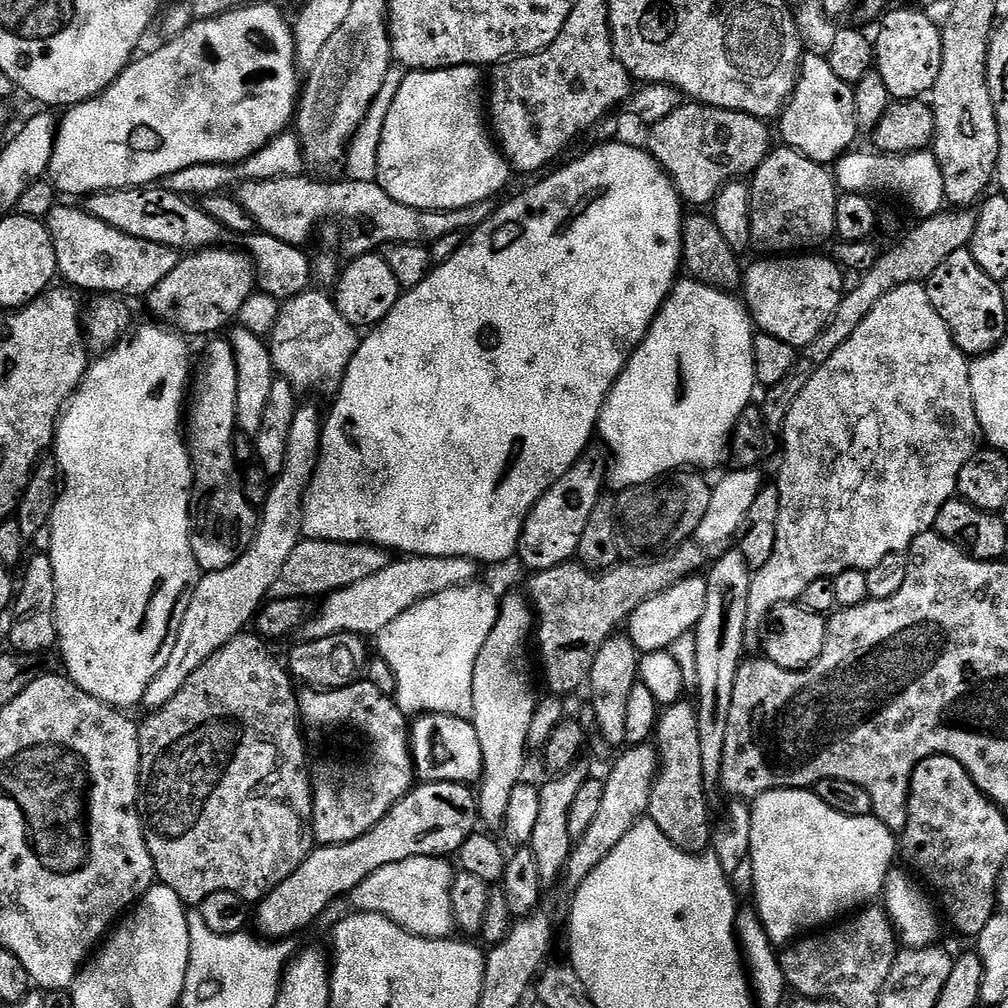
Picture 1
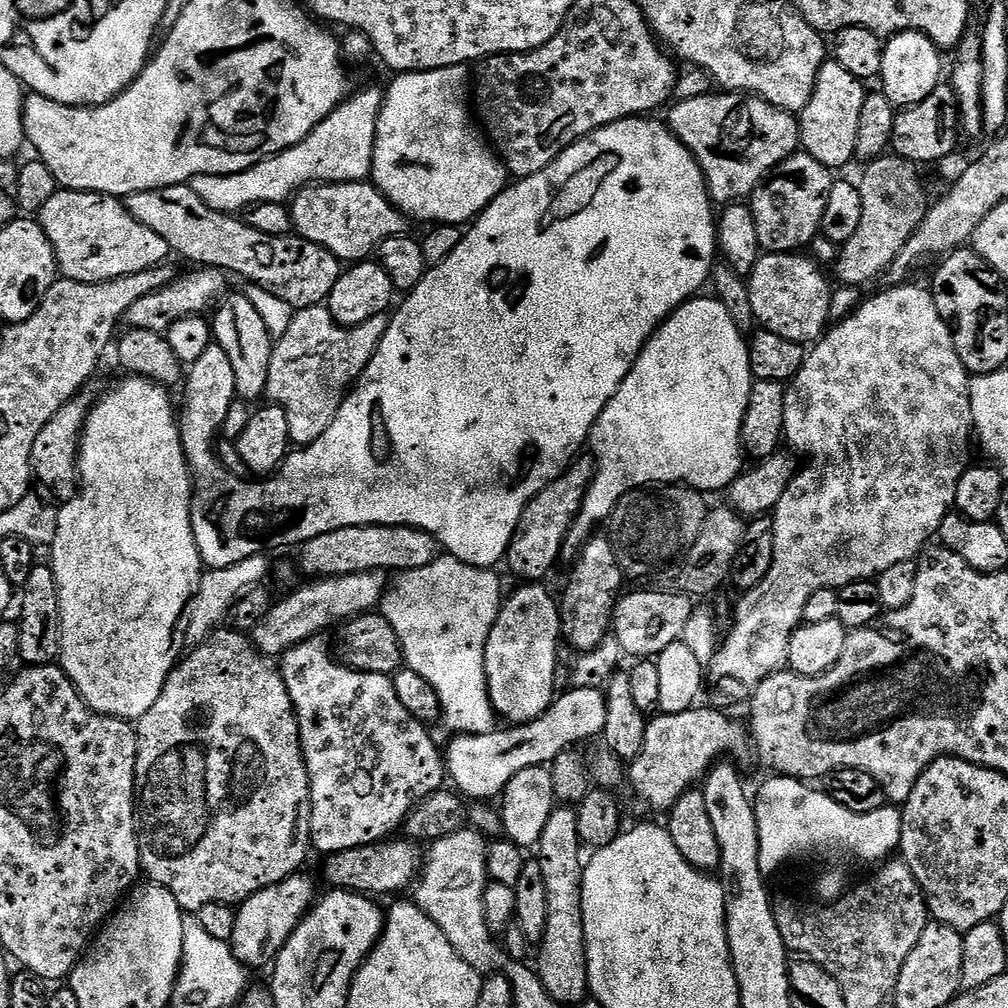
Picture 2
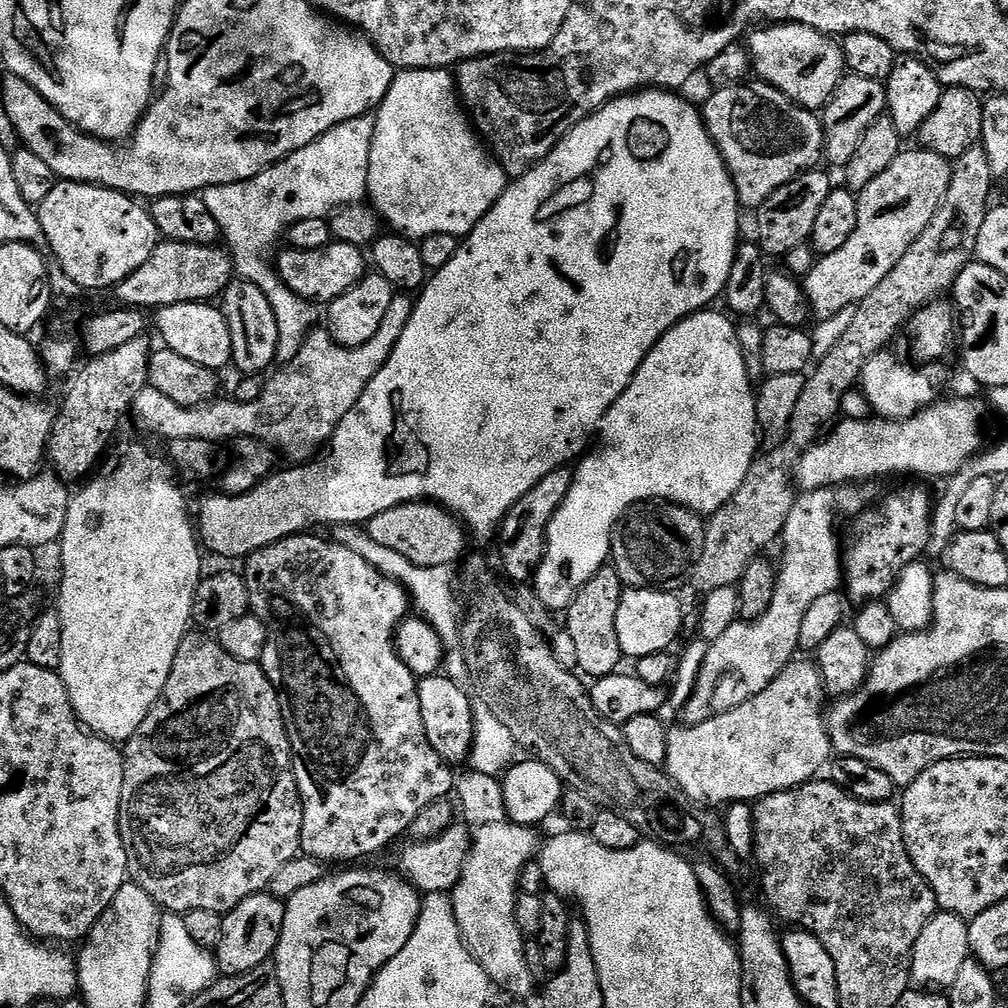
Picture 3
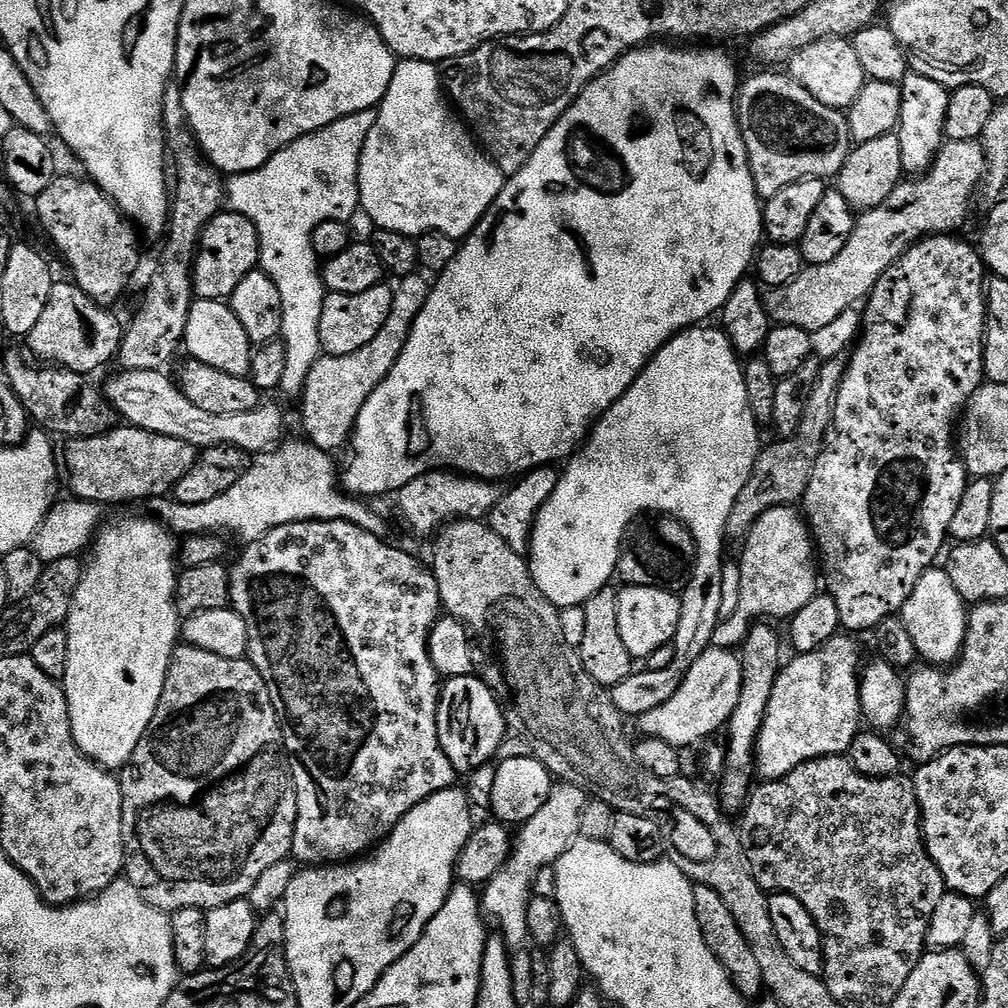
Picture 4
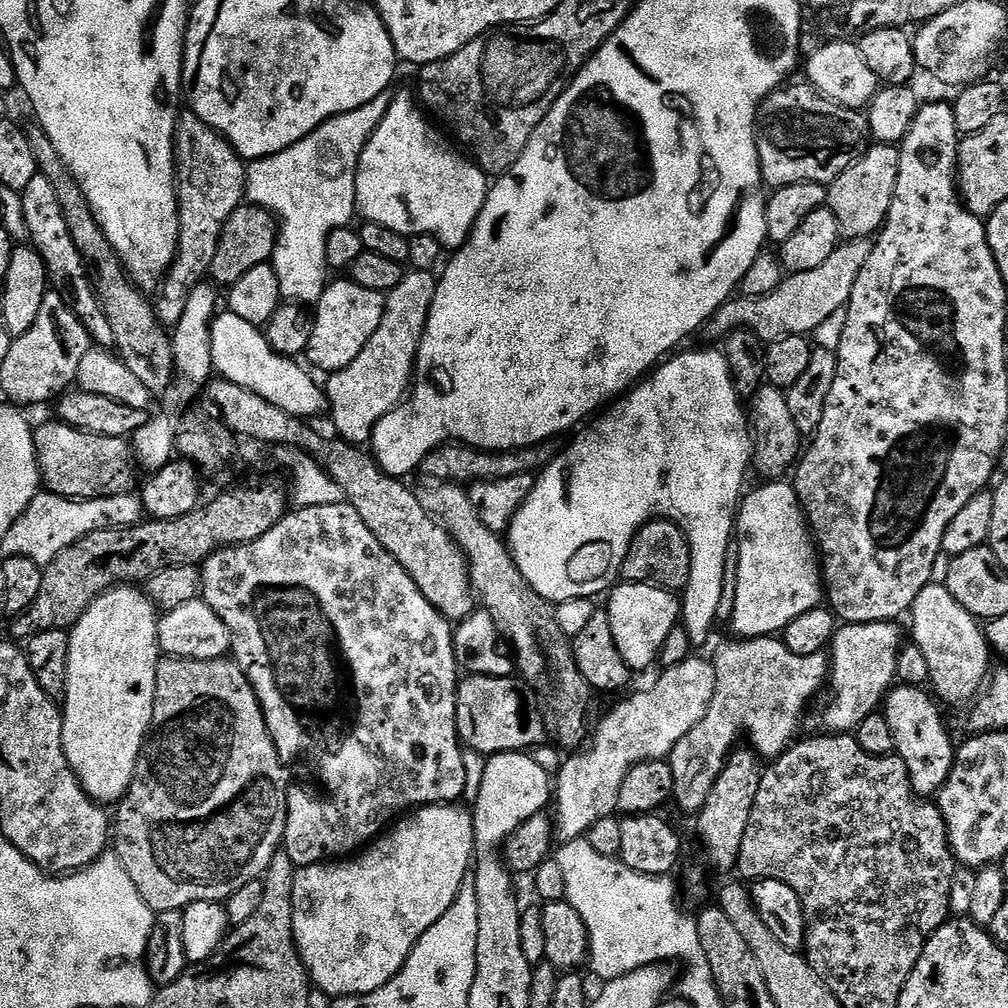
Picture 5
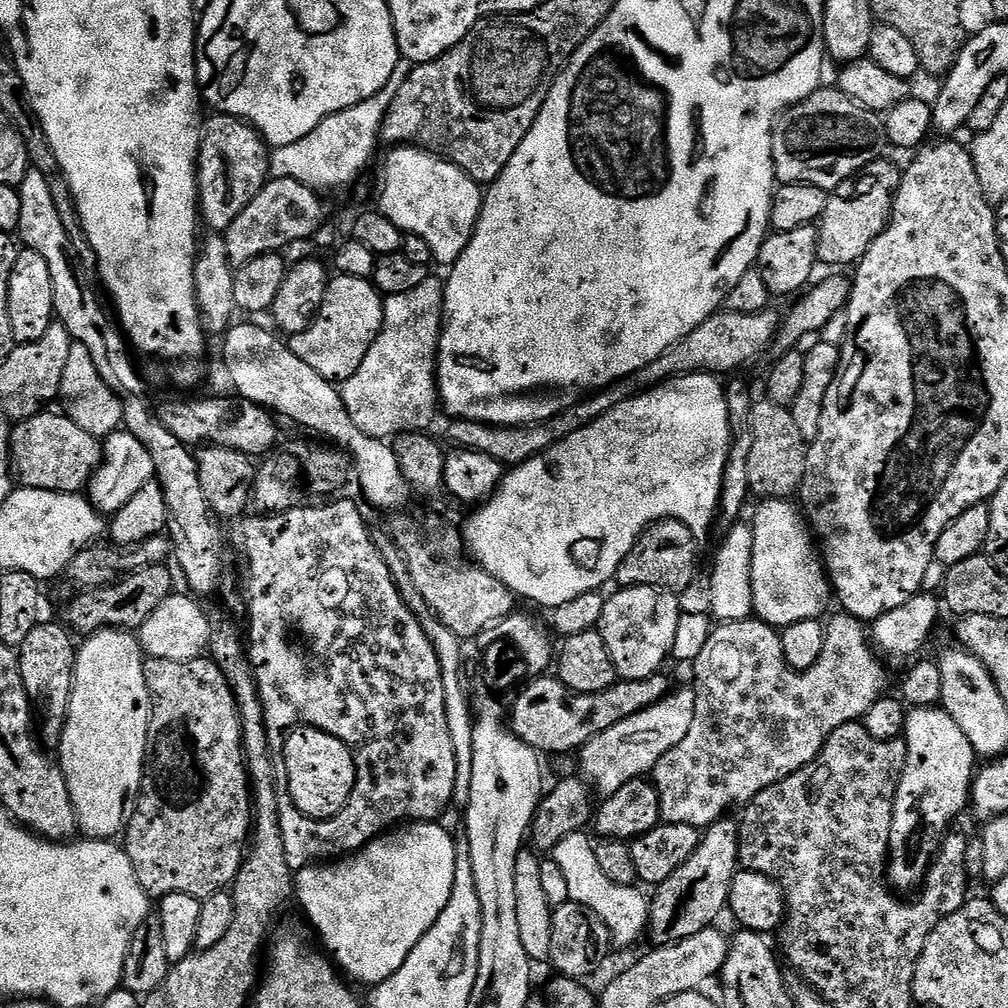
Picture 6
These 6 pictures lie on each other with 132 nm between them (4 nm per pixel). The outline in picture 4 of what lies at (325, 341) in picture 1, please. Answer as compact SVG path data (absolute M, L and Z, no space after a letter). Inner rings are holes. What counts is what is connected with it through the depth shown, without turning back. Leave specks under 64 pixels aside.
M427 275L405 276L397 284L400 285L395 285L392 293L392 313L390 318L386 318L386 326L378 330L378 338L374 338L374 342L366 342L362 350L354 350L354 354L349 356L321 355L306 378L306 386L299 401L300 412L304 415L303 435L326 453L335 453L335 448L340 448L343 444L345 447L351 441L352 433L356 431L358 414L362 406L366 406L366 398L370 398L370 394L384 381L386 374L390 374L398 354L402 354L406 346L408 335L422 306L426 306L430 291ZM120 370L117 373L106 387L108 402L133 428L182 438L182 442L190 442L198 450L229 444L249 454L267 452L285 439L284 412L276 404L261 402L254 410L242 414L210 414L194 406L180 391L177 381L167 376L167 371Z

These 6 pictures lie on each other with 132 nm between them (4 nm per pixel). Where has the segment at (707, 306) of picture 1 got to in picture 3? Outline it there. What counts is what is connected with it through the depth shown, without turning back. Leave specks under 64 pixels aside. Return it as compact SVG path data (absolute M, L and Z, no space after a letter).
M716 310L695 312L692 316L687 316L685 320L679 320L653 346L652 353L644 359L642 366L634 374L630 386L626 386L626 390L620 395L618 402L614 402L614 406L610 406L610 410L602 418L598 429L598 441L600 440L600 445L596 449L593 447L575 465L570 494L566 494L562 506L554 514L554 518L550 522L550 526L548 527L548 546L544 550L544 560L540 563L539 568L537 568L534 577L534 587L538 598L553 613L560 614L567 610L572 599L578 594L578 590L582 586L586 586L586 582L590 582L590 578L594 578L594 574L598 574L598 570L609 563L608 555L611 554L612 548L614 552L616 525L620 523L622 517L629 510L637 507L641 502L667 502L670 504L680 504L697 514L711 514L719 510L722 506L726 506L726 502L730 502L730 498L734 498L738 486L742 486L742 482L746 478L746 474L750 470L753 460L758 455L758 449L756 449L756 432L758 433L756 422L756 392L754 391L754 382L748 377L746 362L742 362L742 350L738 346L738 338L736 337L736 324L733 321L728 321L727 318L729 319L729 317L723 311L721 311L722 313L712 311Z

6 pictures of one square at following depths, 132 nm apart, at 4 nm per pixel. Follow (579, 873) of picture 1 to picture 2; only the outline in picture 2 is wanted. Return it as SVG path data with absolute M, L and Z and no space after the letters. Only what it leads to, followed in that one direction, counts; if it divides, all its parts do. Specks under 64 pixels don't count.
M693 706L682 714L656 714L648 720L646 738L636 760L631 761L626 780L640 800L652 808L671 810L683 792L699 785L709 768L721 758L749 755L750 732L724 712Z

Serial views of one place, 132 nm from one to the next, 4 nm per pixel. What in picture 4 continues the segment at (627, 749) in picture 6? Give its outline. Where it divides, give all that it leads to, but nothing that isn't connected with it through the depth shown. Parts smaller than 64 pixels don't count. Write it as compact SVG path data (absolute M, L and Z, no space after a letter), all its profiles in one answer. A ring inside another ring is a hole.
M710 647L698 662L694 662L694 666L690 666L686 678L682 678L682 686L678 686L672 698L638 717L639 735L657 736L662 738L662 742L670 742L670 746L687 750L691 744L714 735L727 725L734 714L734 706L738 706L738 694L742 694L739 655L732 650ZM563 782L553 783L552 793L546 798L542 810L538 810L534 818L519 825L514 836L512 856L502 866L502 870L498 870L498 874L494 874L494 878L483 885L483 911L500 923L499 935L503 936L509 949L520 950L529 943L526 910L534 895L534 878L538 878L538 870L553 867L556 861L562 858L562 854L566 854L569 846L578 839L579 820L589 801L590 796L585 789Z

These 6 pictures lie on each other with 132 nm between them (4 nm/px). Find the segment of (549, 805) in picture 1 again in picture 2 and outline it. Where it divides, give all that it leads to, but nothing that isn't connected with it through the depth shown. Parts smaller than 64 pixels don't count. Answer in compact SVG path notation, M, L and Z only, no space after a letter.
M557 806L542 830L538 859L546 881L546 934L540 939L534 971L546 986L546 994L557 1006L583 1005L589 999L588 963L586 962L586 926L582 922L582 882L585 861L580 860L582 845L578 838L575 807Z

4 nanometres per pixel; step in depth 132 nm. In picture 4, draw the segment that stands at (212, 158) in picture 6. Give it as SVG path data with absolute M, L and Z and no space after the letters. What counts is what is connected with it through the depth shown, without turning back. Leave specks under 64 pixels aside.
M169 82L162 98L162 118L164 119L164 142L167 155L176 163L176 176L174 172L174 199L170 204L170 231L163 241L164 253L160 256L160 265L156 273L148 280L148 289L144 292L144 301L136 312L132 321L127 321L124 329L124 340L120 343L118 364L124 370L164 370L168 363L176 356L176 351L181 351L184 335L186 334L186 322L190 318L190 310L194 303L192 291L192 265L197 248L200 247L200 236L204 228L226 204L226 180L216 169L208 157L200 150L196 138L184 114L182 106L182 88L179 83Z

